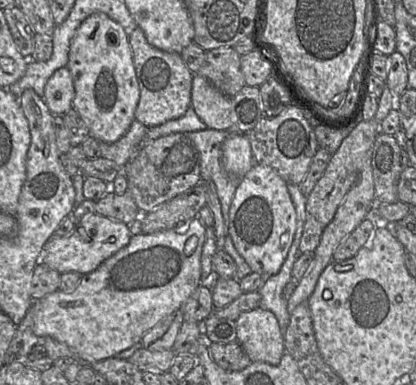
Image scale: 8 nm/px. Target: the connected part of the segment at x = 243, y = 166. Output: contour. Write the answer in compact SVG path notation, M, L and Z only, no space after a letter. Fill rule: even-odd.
M220 130L220 131L230 131L229 136L222 144L224 167L226 171L230 175L232 175L232 177L242 179L253 168L254 165L258 164L254 158L248 135L237 132L236 130Z

